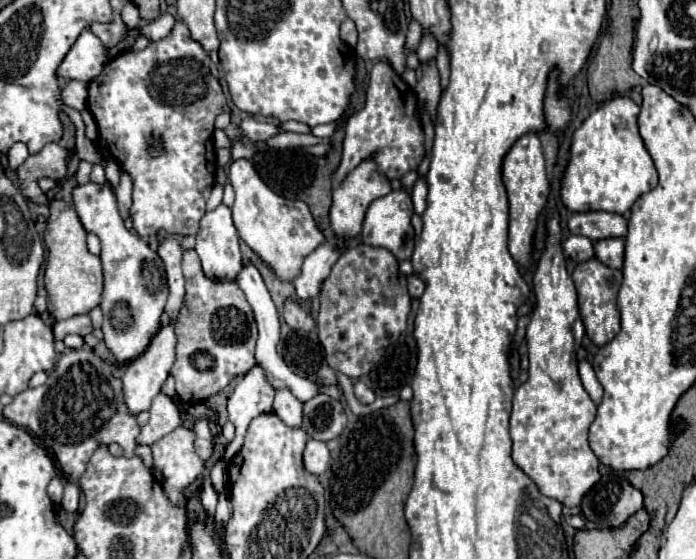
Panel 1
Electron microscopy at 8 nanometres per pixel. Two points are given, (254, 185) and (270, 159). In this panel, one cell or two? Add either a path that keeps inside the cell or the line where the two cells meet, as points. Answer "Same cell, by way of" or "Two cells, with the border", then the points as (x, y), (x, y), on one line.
Two cells, with the border (251, 159), (262, 180), (276, 194), (290, 200), (304, 201), (308, 205), (316, 224), (321, 229)

